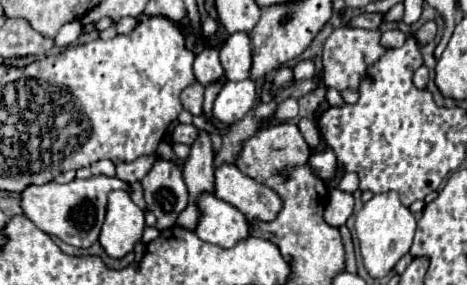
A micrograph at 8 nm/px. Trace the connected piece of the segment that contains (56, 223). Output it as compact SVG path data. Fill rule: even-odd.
M95 175L89 179L73 179L67 185L59 185L55 181L45 185L31 185L21 193L21 205L25 215L45 233L57 235L61 241L75 245L79 249L91 247L101 233L105 209L107 209L107 195L111 191L127 191L131 193L129 183L121 181L119 177L107 177L107 175Z

